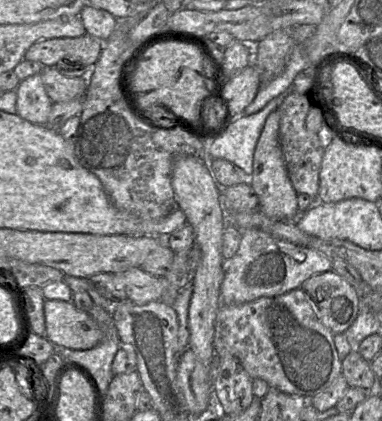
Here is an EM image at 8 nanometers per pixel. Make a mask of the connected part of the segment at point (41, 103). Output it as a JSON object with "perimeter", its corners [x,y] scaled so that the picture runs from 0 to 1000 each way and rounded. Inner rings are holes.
{"perimeter":[[[102,173],[52,190],[42,219],[42,271],[92,295],[123,297],[139,242],[120,223]]]}

